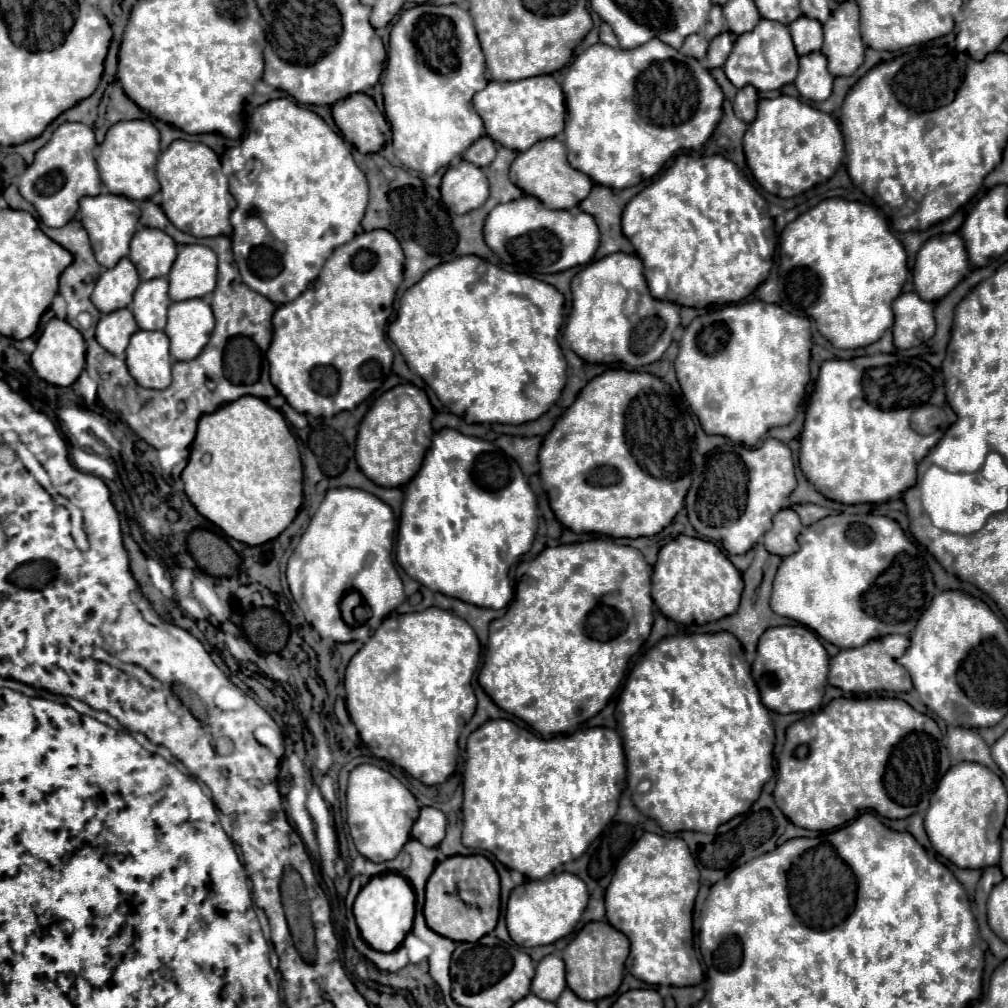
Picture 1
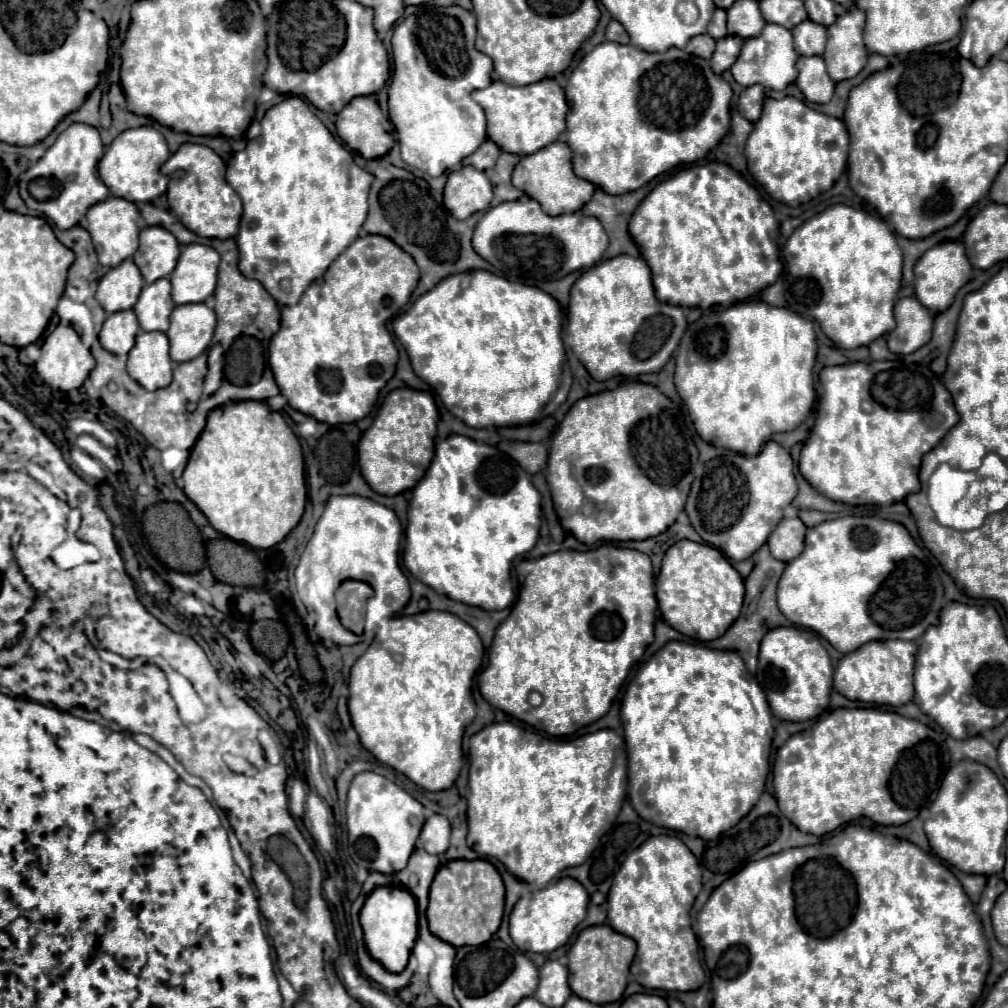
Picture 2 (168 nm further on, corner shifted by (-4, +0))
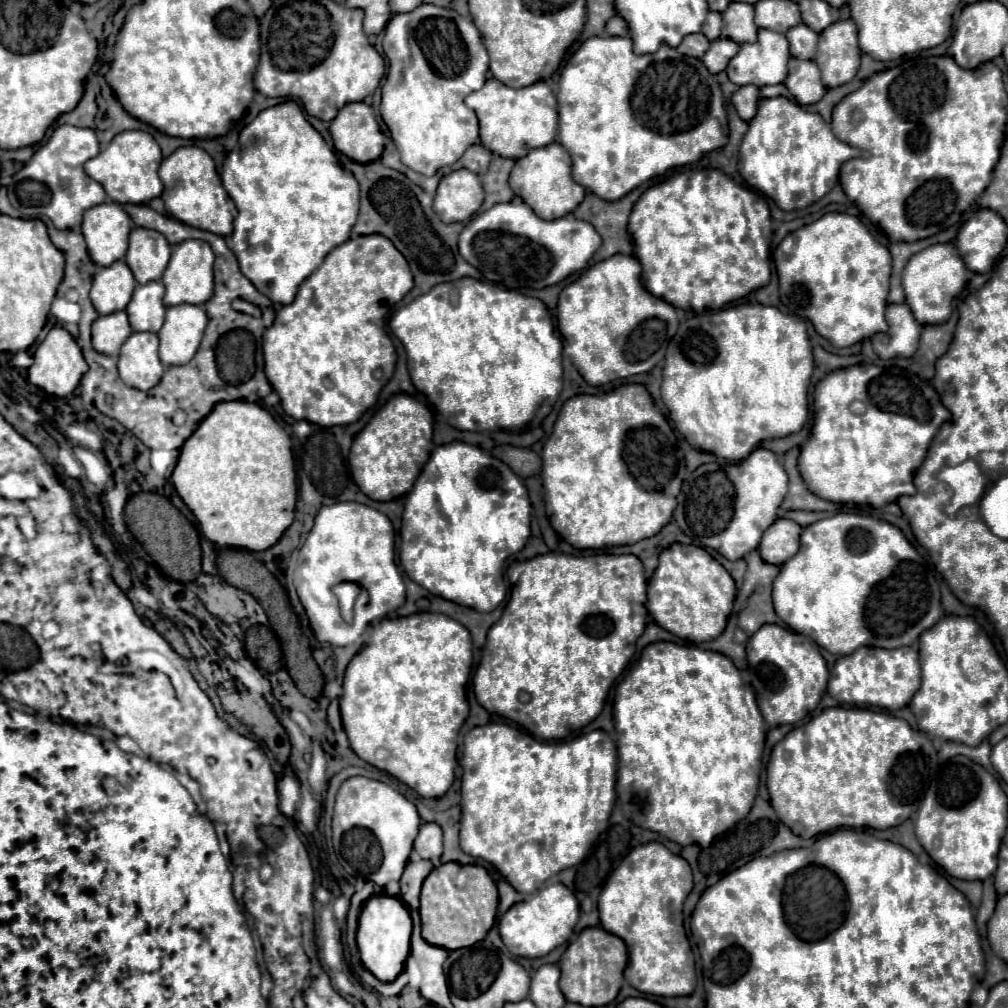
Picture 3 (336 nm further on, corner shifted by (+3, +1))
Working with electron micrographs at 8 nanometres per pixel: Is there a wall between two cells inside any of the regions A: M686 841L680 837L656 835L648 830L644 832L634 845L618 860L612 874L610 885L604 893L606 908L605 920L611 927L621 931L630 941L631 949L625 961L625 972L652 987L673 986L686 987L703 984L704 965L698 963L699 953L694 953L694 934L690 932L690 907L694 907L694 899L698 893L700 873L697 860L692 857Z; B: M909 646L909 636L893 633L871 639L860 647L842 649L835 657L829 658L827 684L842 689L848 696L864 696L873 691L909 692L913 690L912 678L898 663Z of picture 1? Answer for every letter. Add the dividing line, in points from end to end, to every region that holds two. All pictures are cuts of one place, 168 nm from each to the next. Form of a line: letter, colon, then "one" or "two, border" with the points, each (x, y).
A: one
B: one

